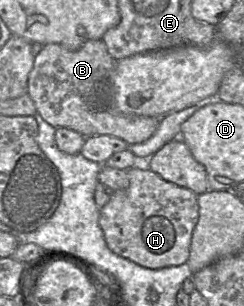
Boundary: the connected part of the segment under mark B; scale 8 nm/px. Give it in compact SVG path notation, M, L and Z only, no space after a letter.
M102 39L88 40L77 50L69 50L56 43L43 45L39 54L34 57L34 64L28 76L28 94L34 102L37 112L55 128L69 128L84 137L110 135L124 140L128 145L142 143L155 133L160 118L122 114L116 111L112 104L110 86L115 64L116 60L108 53Z

